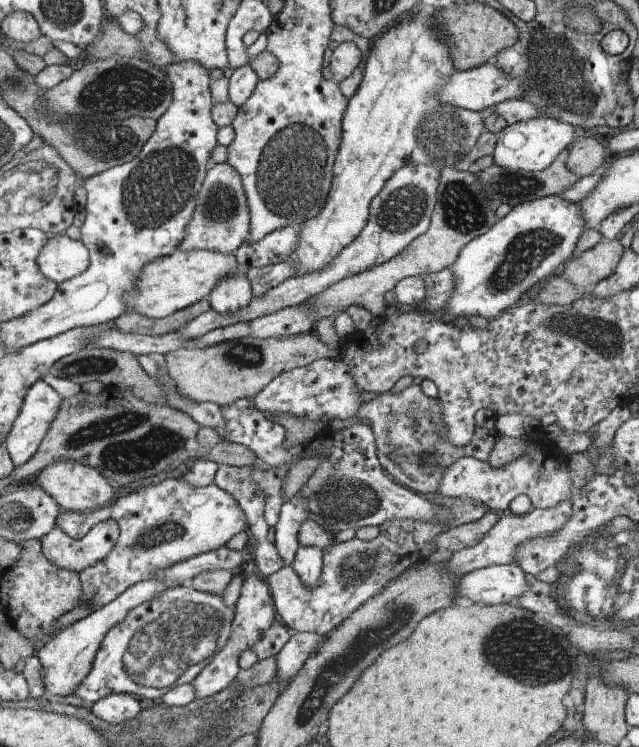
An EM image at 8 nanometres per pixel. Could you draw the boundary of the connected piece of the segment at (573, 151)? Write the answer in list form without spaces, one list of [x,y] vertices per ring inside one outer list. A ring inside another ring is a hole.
[[[580,134],[568,150],[568,167],[577,176],[594,174],[604,164],[606,148],[591,134]]]

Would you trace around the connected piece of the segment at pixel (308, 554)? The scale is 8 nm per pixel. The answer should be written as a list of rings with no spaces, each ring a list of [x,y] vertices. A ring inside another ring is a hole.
[[[298,547],[291,567],[300,576],[302,584],[312,590],[318,586],[324,567],[324,551],[318,547]]]

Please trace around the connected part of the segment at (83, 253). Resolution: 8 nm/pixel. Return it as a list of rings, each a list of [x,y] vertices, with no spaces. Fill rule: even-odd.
[[[52,235],[37,262],[46,278],[59,286],[69,278],[85,273],[90,266],[89,248],[82,240],[70,240],[67,235]]]

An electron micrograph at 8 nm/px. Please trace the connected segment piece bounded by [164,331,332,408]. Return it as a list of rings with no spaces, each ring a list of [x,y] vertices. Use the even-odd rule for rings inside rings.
[[[315,331],[304,334],[292,335],[289,337],[257,339],[254,337],[244,337],[241,339],[232,339],[228,342],[221,342],[216,346],[208,348],[184,348],[184,350],[175,350],[164,355],[166,358],[166,370],[170,378],[175,383],[180,394],[197,403],[211,402],[222,406],[234,404],[240,399],[253,399],[262,389],[280,377],[282,373],[312,365],[314,361],[330,358],[332,359],[332,348],[328,348],[326,343],[317,338]]]

